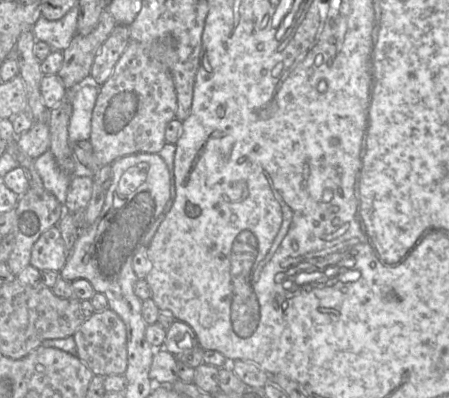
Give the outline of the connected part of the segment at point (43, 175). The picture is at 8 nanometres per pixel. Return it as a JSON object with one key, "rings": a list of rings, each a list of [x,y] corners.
{"rings":[[[50,150],[34,159],[34,167],[43,182],[45,190],[53,194],[64,206],[70,180],[75,174],[63,172],[58,167]]]}

